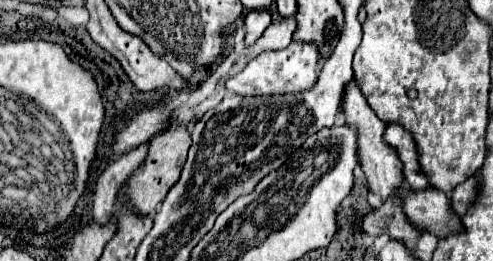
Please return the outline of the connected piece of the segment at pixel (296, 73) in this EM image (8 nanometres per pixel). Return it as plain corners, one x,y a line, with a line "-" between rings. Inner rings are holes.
291,41
281,51
265,51
259,57
255,57
253,61
249,61
249,65
241,73
237,73
235,77
231,77
227,81
227,89
235,95
241,95
241,97
247,97
247,95
251,95
251,97
295,95
301,91
309,91
317,83
319,61
321,61
321,53
317,51
315,43

